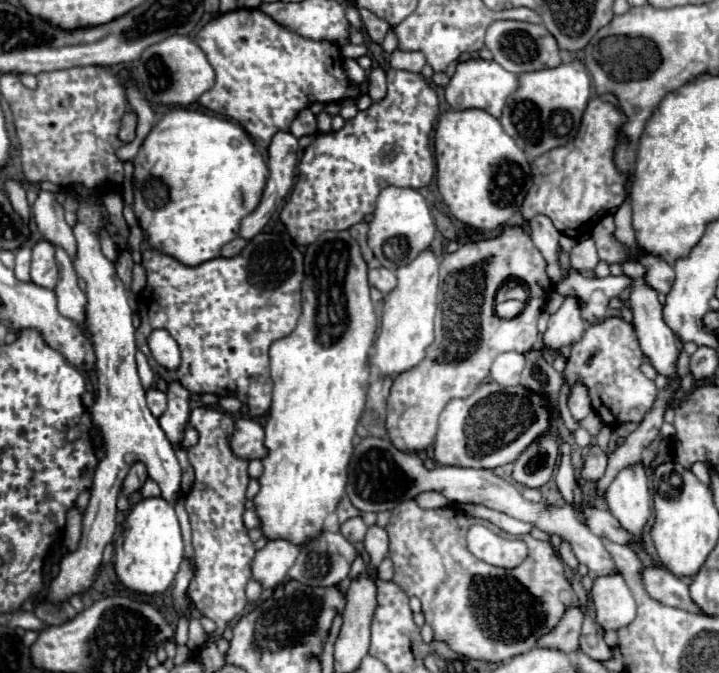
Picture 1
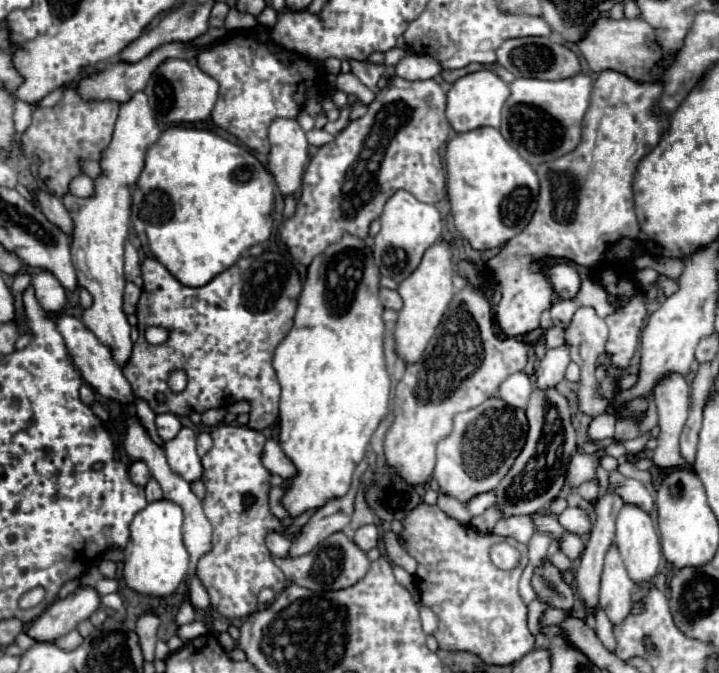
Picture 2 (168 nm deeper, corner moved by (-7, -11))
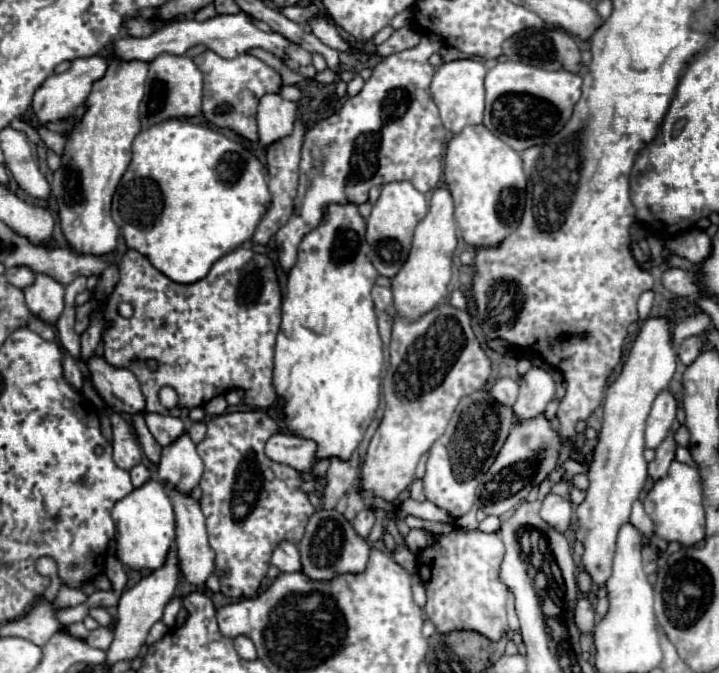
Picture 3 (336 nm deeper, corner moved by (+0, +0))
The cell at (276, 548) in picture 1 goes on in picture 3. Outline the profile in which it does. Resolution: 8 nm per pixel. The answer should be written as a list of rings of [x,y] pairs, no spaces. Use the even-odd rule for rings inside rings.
[[[354,452],[350,460],[340,460],[340,458],[330,460],[330,468],[326,472],[328,484],[324,486],[322,508],[336,508],[340,498],[354,486],[354,480],[358,478],[358,468],[360,468],[358,452]]]

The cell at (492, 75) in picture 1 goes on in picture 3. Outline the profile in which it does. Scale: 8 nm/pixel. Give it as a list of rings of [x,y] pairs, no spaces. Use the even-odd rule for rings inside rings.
[[[466,58],[444,62],[434,72],[430,90],[432,90],[434,102],[440,110],[440,120],[448,132],[458,134],[464,126],[482,124],[482,112],[484,112],[484,84],[482,84],[482,80],[489,68],[490,62],[487,60]]]

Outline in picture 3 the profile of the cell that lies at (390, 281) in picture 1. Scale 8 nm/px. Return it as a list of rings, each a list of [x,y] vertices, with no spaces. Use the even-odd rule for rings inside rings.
[[[374,286],[372,288],[372,300],[374,300],[376,310],[384,312],[384,310],[388,310],[392,306],[392,290],[382,288],[382,286]]]

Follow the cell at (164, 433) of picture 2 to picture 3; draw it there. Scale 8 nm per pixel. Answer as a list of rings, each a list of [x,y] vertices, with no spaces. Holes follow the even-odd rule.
[[[146,414],[144,418],[150,434],[156,438],[160,446],[170,446],[176,438],[184,434],[184,424],[180,418],[164,416],[164,414]]]

